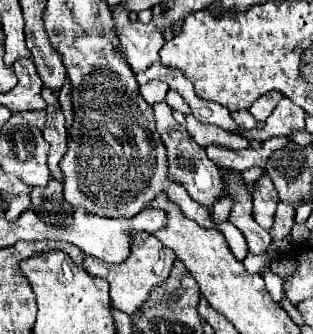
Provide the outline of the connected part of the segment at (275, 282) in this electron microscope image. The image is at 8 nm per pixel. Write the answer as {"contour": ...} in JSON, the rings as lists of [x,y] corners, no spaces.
{"contour":[[[266,270],[266,272],[262,274],[262,278],[264,278],[264,282],[266,282],[266,288],[268,288],[270,296],[272,296],[276,302],[284,300],[284,294],[282,294],[282,278],[280,278],[278,274],[274,274],[272,270]]]}

